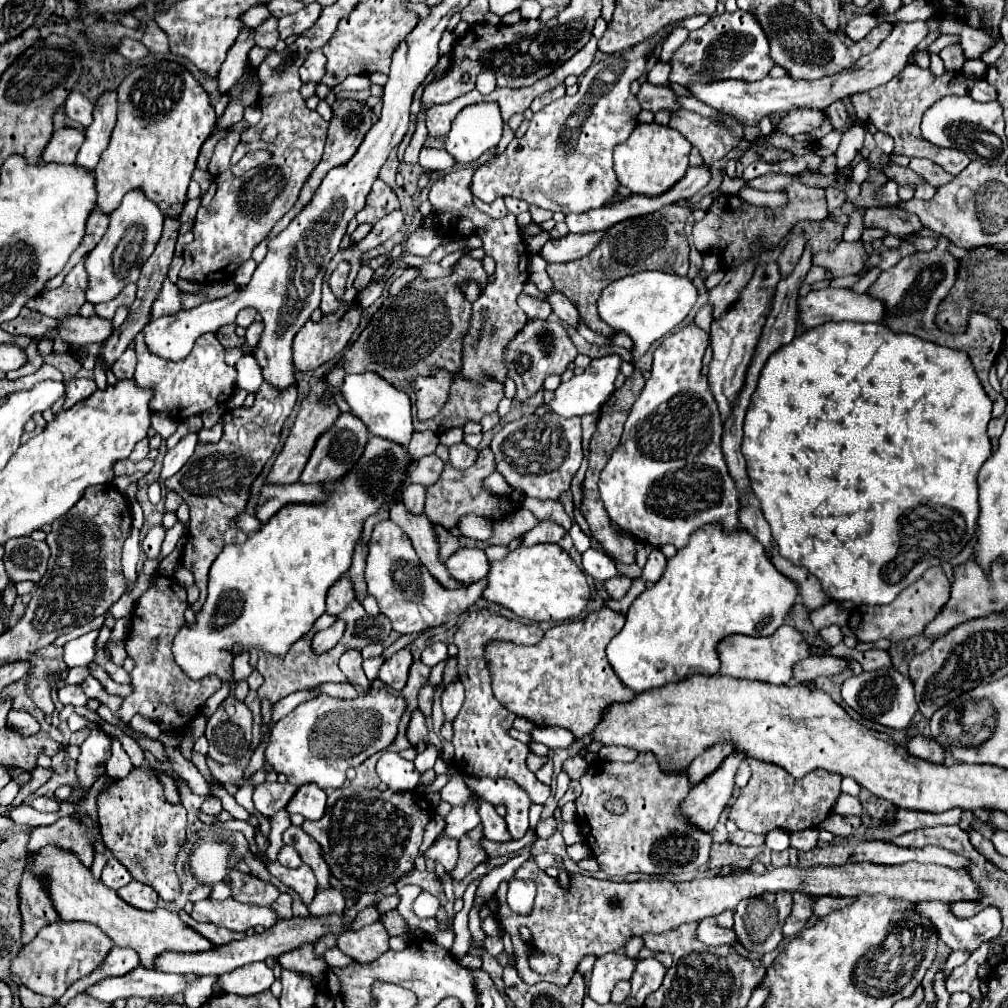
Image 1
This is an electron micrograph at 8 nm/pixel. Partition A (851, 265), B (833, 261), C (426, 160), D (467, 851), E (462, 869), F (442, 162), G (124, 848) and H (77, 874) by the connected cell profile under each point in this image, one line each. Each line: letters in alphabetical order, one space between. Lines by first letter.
A B
C F
D E
G
H

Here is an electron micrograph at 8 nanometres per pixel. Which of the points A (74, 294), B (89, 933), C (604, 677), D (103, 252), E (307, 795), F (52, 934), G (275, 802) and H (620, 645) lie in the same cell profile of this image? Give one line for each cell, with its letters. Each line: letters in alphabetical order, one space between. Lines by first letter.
A
B F
C
D
E
G
H

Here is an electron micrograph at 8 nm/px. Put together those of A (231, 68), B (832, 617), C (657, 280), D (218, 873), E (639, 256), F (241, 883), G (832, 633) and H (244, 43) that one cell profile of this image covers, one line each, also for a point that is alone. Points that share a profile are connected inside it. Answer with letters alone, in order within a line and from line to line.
A H
B
C
D
E
F
G

